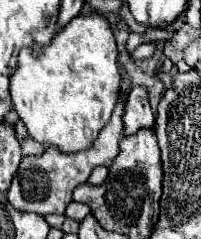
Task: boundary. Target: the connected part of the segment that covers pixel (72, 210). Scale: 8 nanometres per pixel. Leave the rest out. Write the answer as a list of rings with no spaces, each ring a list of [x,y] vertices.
[[[71,202],[69,206],[67,206],[67,210],[65,210],[65,216],[67,218],[71,218],[71,220],[77,220],[77,222],[81,222],[85,216],[89,216],[91,214],[91,210],[89,210],[89,206],[87,204],[79,204],[79,202]]]

